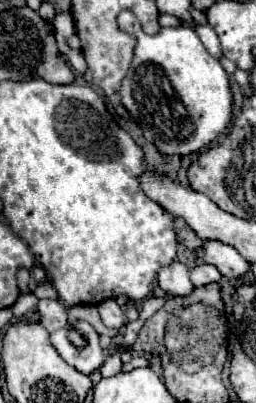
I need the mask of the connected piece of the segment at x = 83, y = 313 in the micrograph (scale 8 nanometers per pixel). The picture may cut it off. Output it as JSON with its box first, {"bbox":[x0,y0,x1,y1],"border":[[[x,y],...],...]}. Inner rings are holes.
{"bbox":[68,305,118,337],"border":[[[80,305],[80,307],[72,307],[68,311],[70,315],[70,321],[76,321],[76,319],[84,319],[88,321],[98,335],[108,335],[108,337],[118,337],[118,331],[116,329],[106,329],[104,323],[100,321],[100,315],[96,313],[96,307],[94,305]]]}

